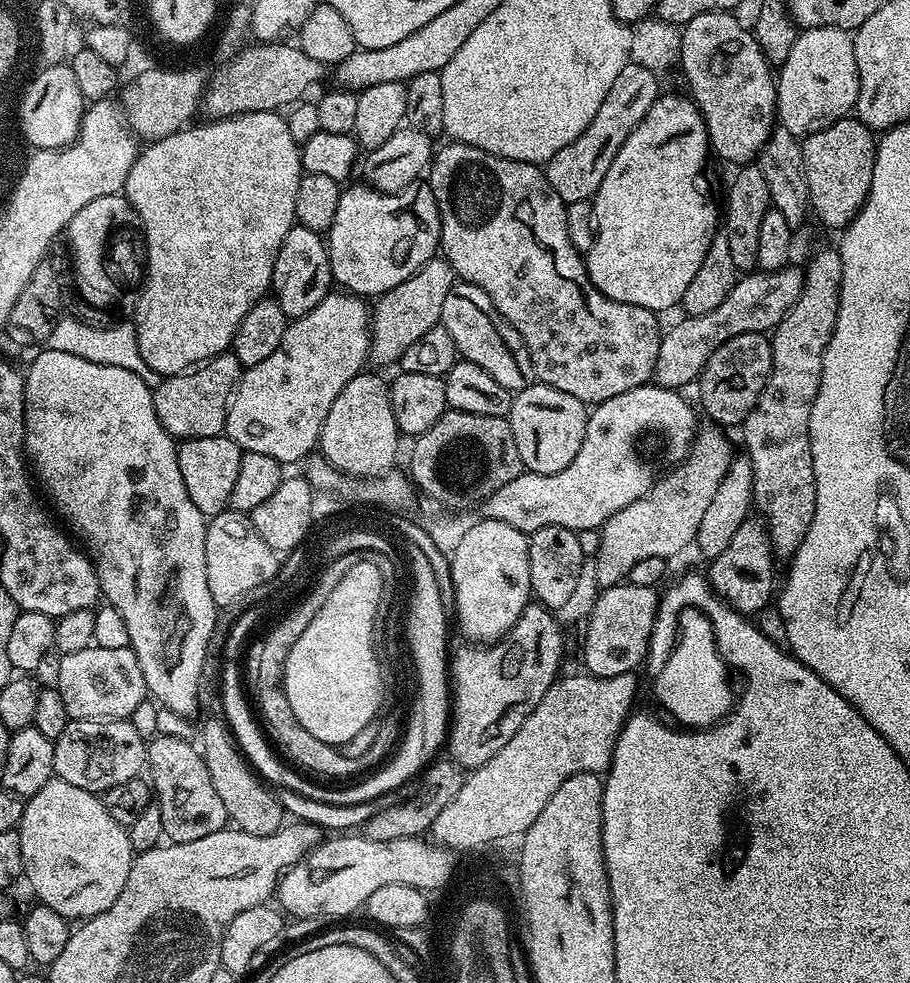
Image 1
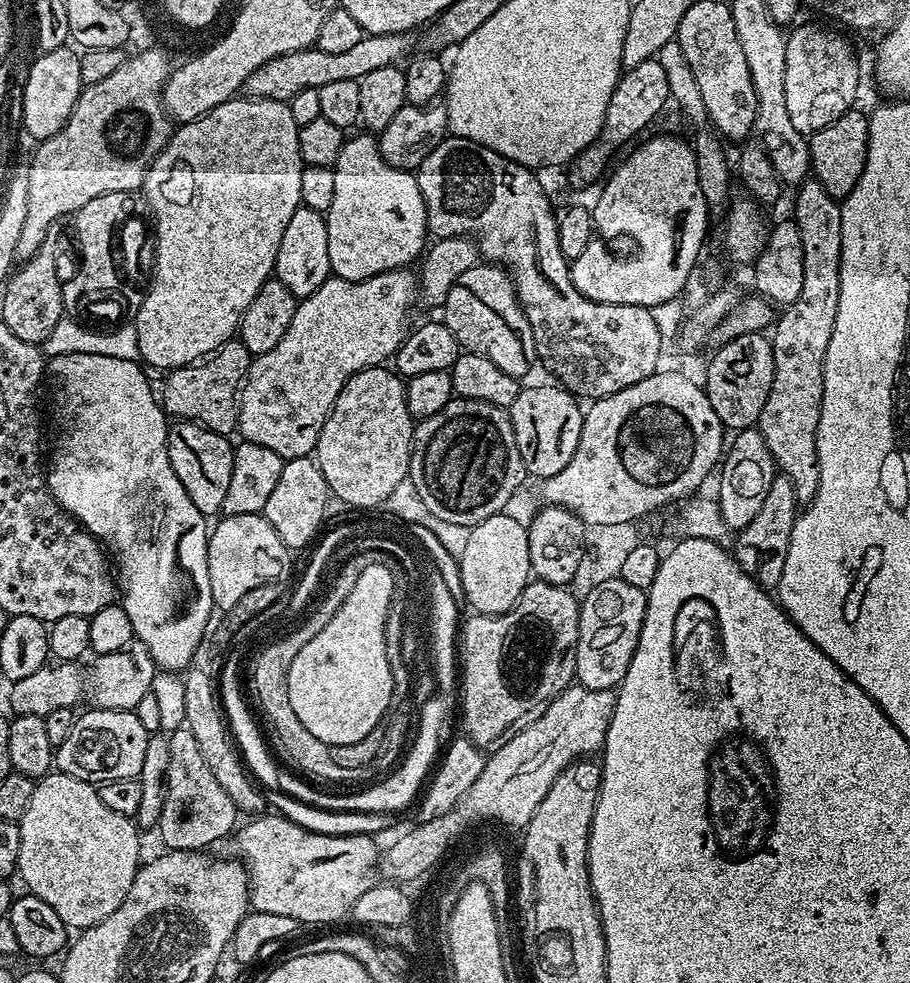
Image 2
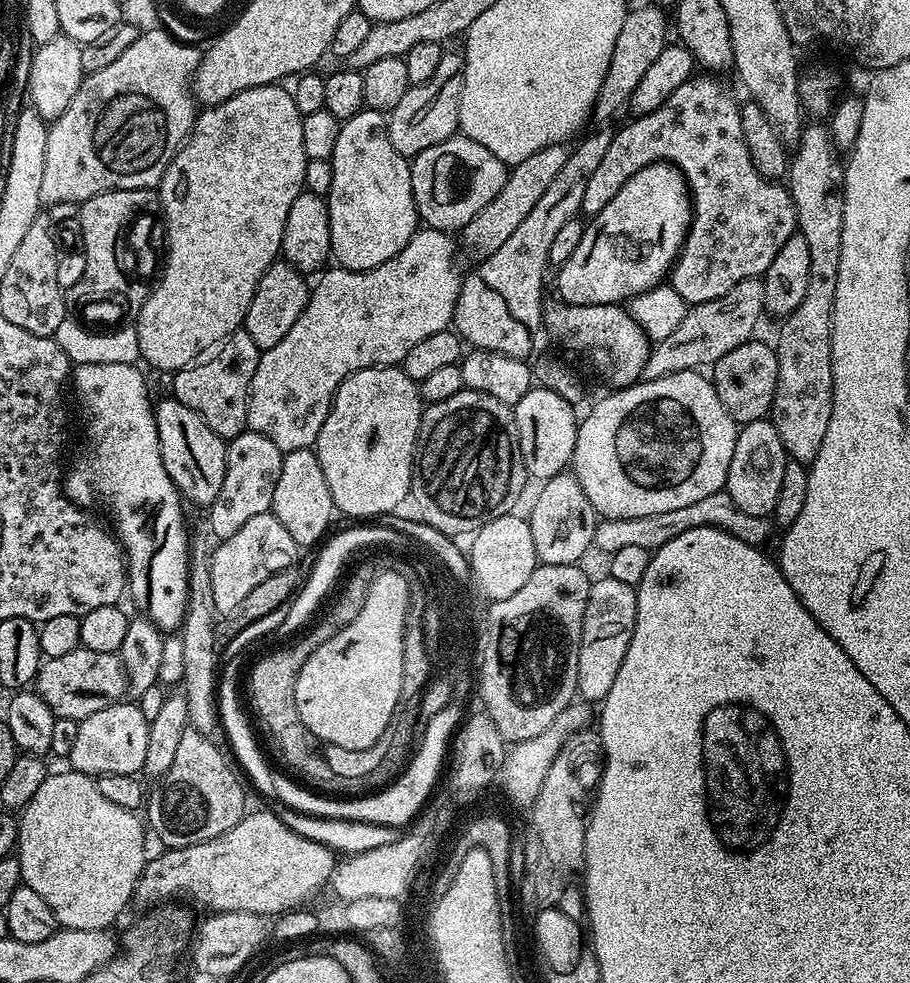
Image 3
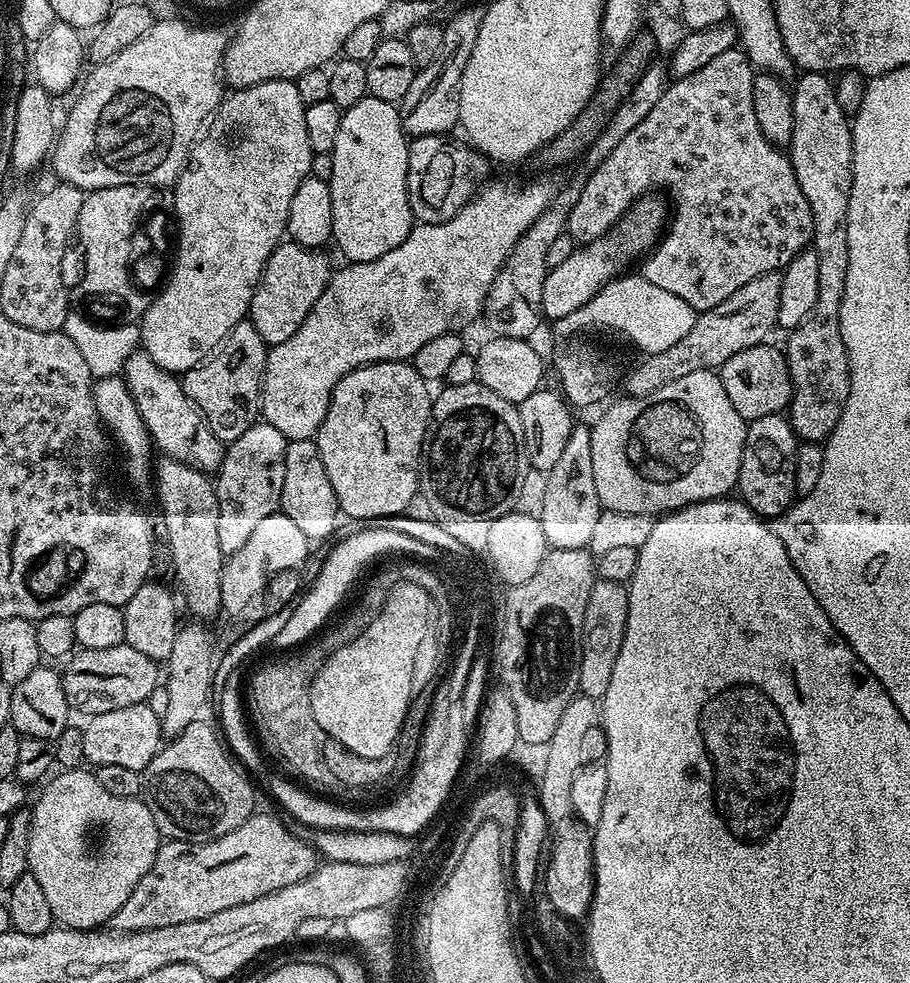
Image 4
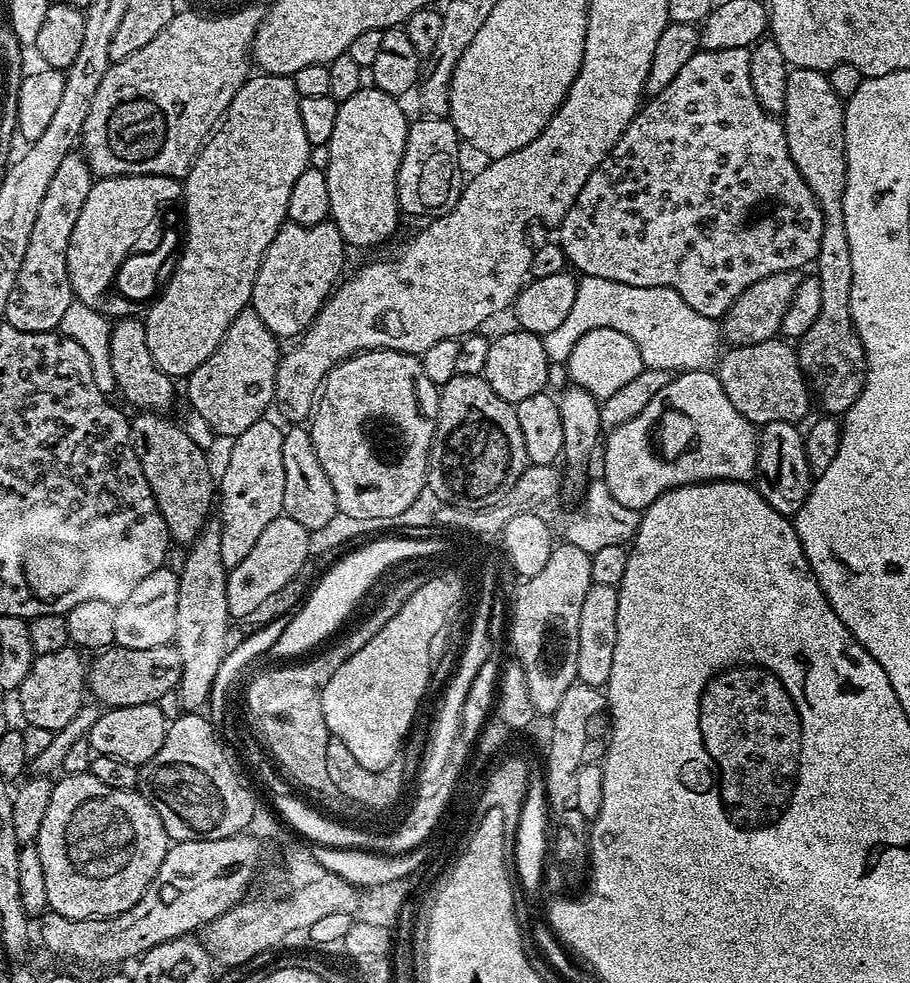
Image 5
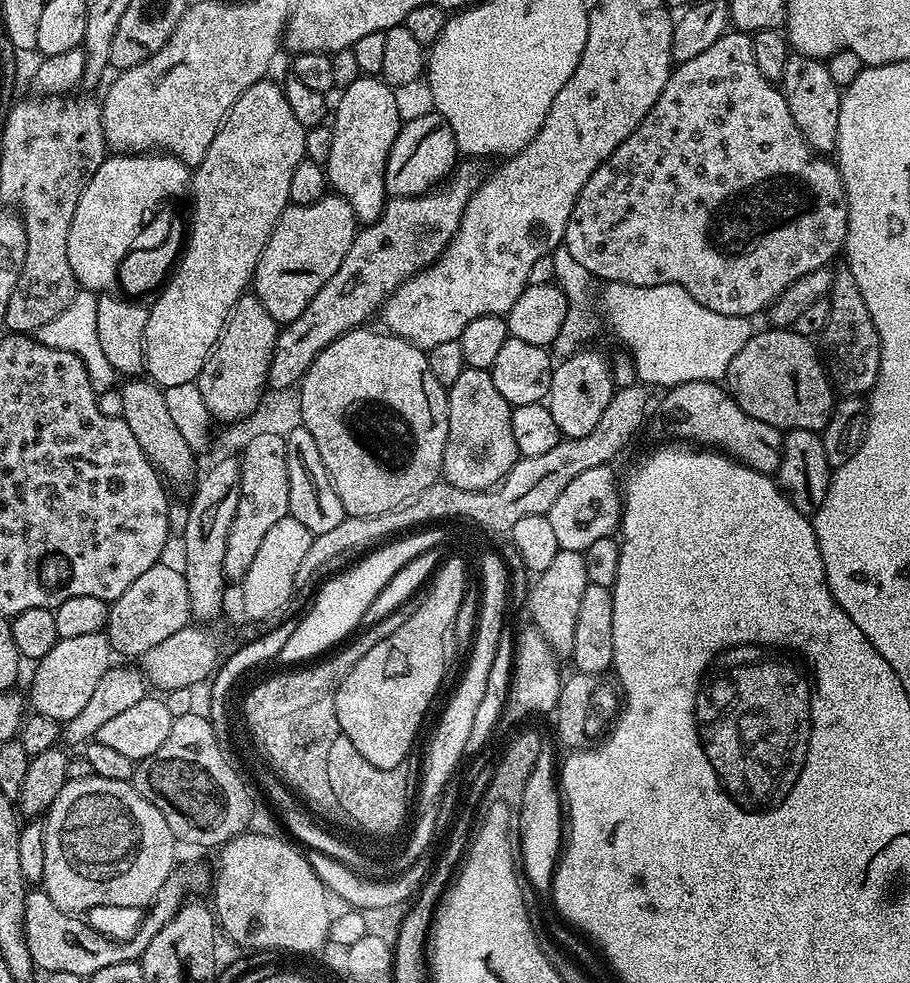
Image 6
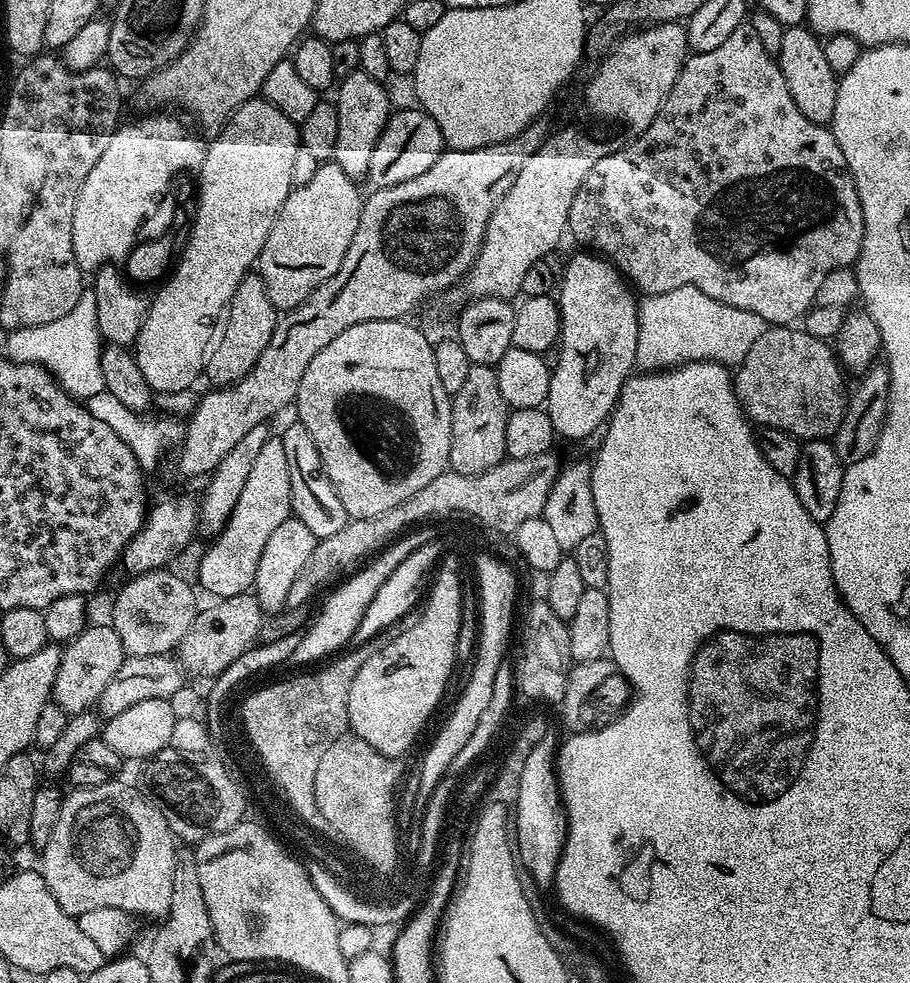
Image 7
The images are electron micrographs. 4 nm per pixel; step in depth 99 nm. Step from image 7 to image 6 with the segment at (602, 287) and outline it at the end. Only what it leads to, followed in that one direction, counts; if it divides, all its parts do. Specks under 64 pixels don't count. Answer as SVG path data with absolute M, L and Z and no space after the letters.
M578 350L572 356L563 357L552 369L546 401L554 422L558 422L561 437L573 440L590 434L598 418L602 418L602 410L606 410L613 391L613 369L602 353Z

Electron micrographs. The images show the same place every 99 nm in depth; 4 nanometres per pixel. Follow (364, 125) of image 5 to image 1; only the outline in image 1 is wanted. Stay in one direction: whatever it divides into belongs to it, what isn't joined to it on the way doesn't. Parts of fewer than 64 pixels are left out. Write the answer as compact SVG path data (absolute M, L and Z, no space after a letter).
M417 182L400 192L383 194L373 190L367 183L359 183L341 191L333 224L326 231L326 243L333 281L341 289L361 298L375 298L406 282L406 278L413 276L427 260L437 255L440 246L440 211L427 182Z

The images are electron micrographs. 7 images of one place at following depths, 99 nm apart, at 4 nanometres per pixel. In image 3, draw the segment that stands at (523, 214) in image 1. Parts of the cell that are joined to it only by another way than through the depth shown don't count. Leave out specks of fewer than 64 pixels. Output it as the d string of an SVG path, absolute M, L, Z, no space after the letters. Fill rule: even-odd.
M457 134L422 154L411 157L412 193L417 217L427 227L449 234L461 230L472 221L477 212L502 190L508 181L509 169L486 146L478 146L470 137ZM563 302L549 303L542 317L543 327L565 348L581 356L613 389L628 388L644 375L650 341L631 311L620 304L578 306Z

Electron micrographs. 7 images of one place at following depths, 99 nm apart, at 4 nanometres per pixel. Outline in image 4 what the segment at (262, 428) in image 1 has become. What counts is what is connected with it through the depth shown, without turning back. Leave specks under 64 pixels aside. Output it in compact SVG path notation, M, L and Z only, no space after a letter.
M494 180L485 183L480 191L473 196L472 201L466 206L462 206L462 210L458 210L458 214L454 214L454 218L441 224L417 223L410 230L408 237L398 246L394 246L394 250L382 254L382 258L374 258L370 262L358 262L357 264L348 262L343 265L345 268L337 267L333 271L332 277L328 279L328 285L324 287L318 298L318 302L314 302L310 314L306 314L306 322L302 322L302 326L298 326L298 330L294 330L294 334L290 334L290 338L286 338L286 342L269 347L268 361L264 367L264 379L260 381L260 416L263 423L274 426L274 430L280 430L288 441L313 439L320 431L322 422L326 418L326 410L334 386L343 376L350 374L356 368L361 368L367 364L377 364L383 360L411 361L412 356L418 354L418 349L425 342L430 342L430 338L438 338L438 334L446 334L447 332L459 333L463 324L470 323L476 315L481 315L484 312L484 301L488 299L488 291L494 282L498 269L508 261L508 255L512 253L514 246L520 241L520 236L526 234L528 227L547 210L554 195L554 187L552 188L552 184L548 180L532 180L524 186L517 184L514 180Z

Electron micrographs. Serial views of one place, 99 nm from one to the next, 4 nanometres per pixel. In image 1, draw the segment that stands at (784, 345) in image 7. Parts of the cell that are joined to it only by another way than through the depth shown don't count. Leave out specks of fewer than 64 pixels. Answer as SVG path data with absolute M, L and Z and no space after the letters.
M747 332L738 334L738 338L730 338L722 346L718 346L714 354L710 354L706 366L699 374L701 404L699 407L702 412L704 407L705 414L712 419L709 421L717 425L743 425L750 410L754 410L771 369L772 341L765 333Z

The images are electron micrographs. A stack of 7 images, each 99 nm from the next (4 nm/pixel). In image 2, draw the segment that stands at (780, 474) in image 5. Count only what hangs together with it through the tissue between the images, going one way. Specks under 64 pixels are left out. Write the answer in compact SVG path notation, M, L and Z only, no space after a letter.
M755 427L737 431L733 436L736 437L733 440L731 437L730 447L727 449L726 455L718 468L718 476L720 472L720 496L718 495L718 503L720 506L720 519L723 520L725 529L732 530L733 528L733 530L739 530L746 527L755 518L758 510L762 510L762 502L766 502L766 494L770 494L772 479L778 474L778 469L772 461L772 455L762 438L762 434Z

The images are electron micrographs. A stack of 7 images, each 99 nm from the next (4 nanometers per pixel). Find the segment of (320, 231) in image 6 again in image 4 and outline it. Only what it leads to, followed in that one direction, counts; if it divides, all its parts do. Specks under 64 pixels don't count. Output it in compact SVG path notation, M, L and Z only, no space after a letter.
M282 242L270 254L247 314L247 319L251 320L265 344L271 346L286 342L286 338L306 322L306 314L310 314L314 302L318 302L334 271L334 264L323 254L323 251L304 248L293 242Z

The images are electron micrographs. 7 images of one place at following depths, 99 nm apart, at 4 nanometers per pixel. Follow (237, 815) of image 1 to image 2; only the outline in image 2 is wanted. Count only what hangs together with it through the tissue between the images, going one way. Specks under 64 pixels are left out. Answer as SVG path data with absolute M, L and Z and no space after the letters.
M192 666L183 673L184 679L184 720L183 723L194 734L194 742L198 742L198 750L202 750L202 758L210 772L217 779L226 794L230 795L237 811L248 814L261 813L266 806L265 795L249 778L237 745L230 739L228 721L224 715L223 702L213 677L203 667Z

